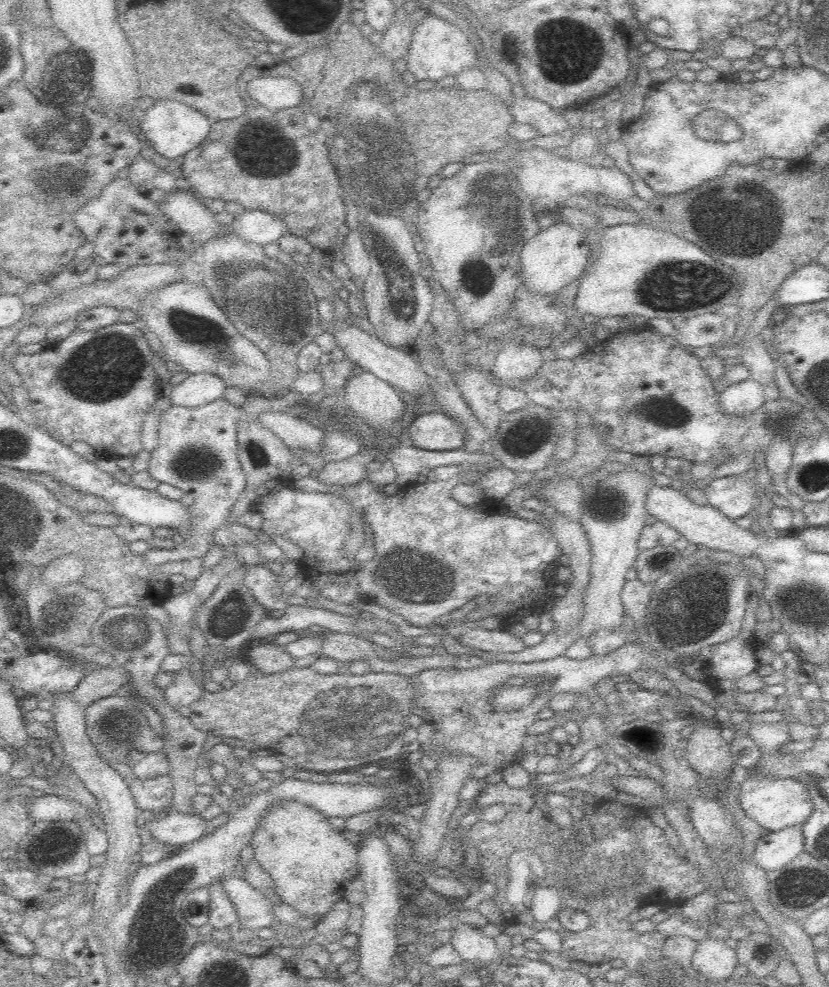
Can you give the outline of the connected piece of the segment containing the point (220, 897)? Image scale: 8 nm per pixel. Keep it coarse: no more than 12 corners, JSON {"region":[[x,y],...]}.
{"region":[[222,881],[209,889],[208,923],[214,930],[228,930],[238,913]]}

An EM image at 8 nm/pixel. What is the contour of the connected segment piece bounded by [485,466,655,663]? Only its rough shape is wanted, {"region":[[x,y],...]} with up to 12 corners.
{"region":[[620,466],[584,482],[579,521],[591,544],[584,614],[516,663],[562,655],[578,636],[618,628],[620,594],[640,551],[655,475]]}

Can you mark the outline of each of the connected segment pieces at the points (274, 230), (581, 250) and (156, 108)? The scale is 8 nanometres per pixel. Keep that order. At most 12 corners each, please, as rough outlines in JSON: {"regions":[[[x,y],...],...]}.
{"regions":[[[246,210],[224,228],[252,244],[284,234],[286,224],[270,212]],[[564,221],[520,254],[524,285],[558,294],[585,272],[590,244]],[[158,100],[135,123],[143,142],[175,160],[202,144],[208,118]]]}

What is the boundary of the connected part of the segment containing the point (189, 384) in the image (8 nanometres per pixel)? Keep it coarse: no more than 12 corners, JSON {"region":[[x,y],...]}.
{"region":[[206,371],[165,385],[171,405],[198,408],[224,397],[222,378]]}

